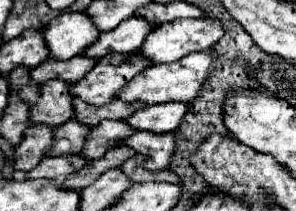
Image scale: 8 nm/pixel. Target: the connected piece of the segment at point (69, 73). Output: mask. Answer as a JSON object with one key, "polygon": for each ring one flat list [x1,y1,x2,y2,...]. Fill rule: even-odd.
{"polygon":[[74,56,70,60,46,60,34,70,30,70,30,78,38,84,48,82,48,80,64,80,64,82,78,82,80,78,90,72,90,68,96,64,96,60,86,58,86,56]]}

